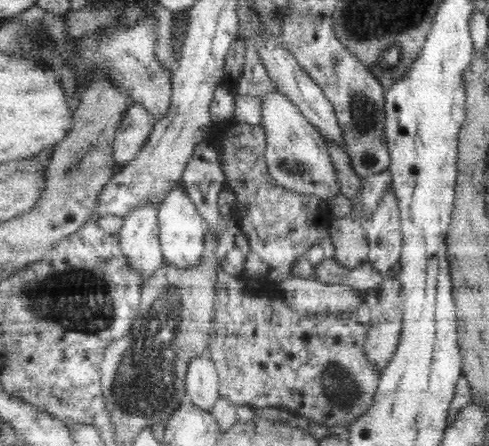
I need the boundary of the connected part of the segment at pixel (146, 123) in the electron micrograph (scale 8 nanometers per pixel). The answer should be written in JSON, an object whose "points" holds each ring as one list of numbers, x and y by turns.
{"points":[[134,103,127,108,111,144,113,159,117,165,122,167,138,156,138,152,153,130,155,121,140,104]]}

